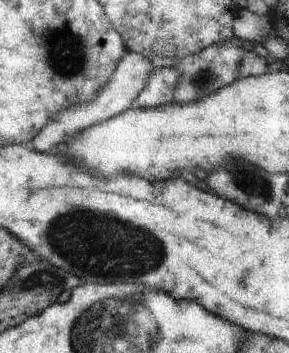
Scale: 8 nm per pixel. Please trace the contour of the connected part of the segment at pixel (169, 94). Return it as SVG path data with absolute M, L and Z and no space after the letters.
M175 67L154 68L147 79L147 86L137 95L134 106L149 109L172 104L179 77L181 75Z

